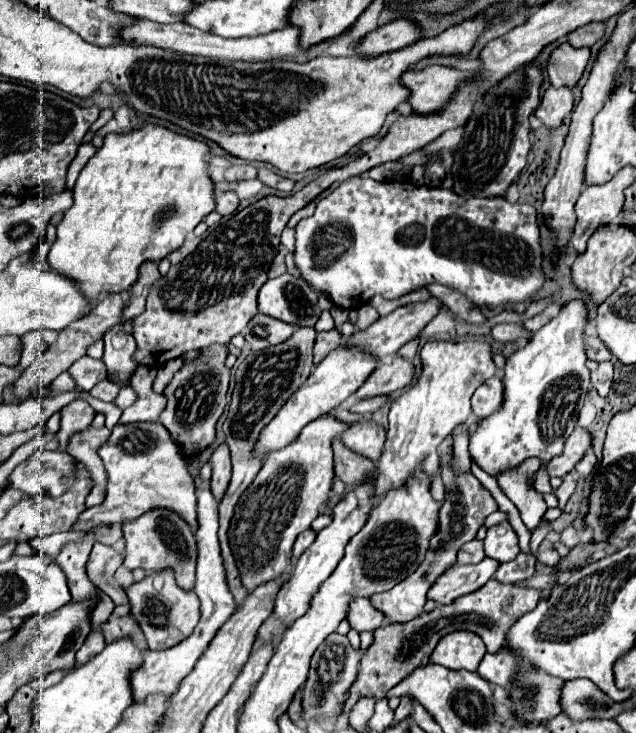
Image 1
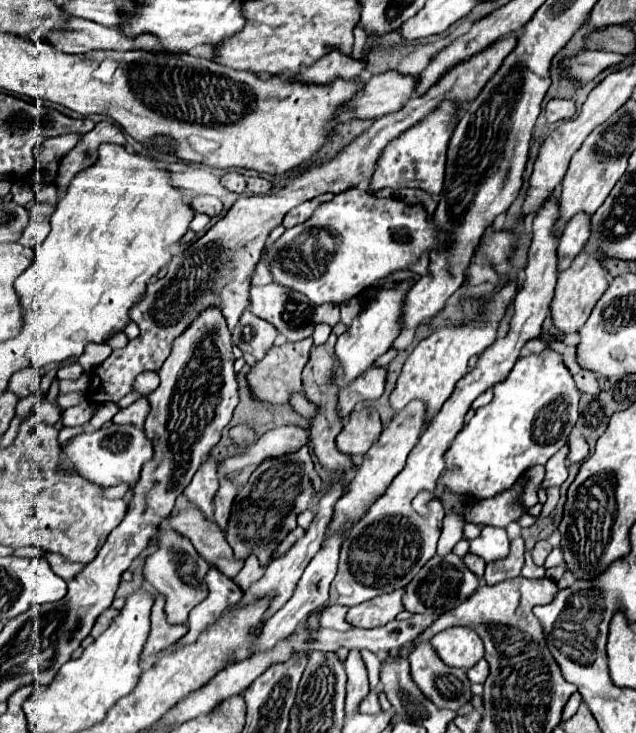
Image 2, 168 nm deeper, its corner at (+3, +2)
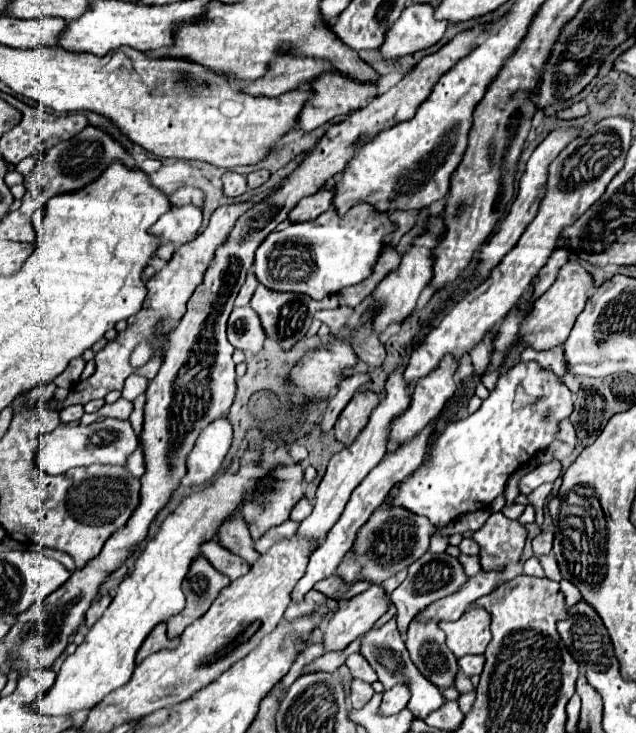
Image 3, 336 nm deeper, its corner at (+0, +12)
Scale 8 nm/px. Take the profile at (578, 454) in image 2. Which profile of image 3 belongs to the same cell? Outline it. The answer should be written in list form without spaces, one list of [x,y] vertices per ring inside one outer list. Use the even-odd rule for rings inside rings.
[[[562,420],[562,424],[558,424],[560,430],[558,430],[558,440],[570,444],[570,446],[576,446],[576,432],[574,432],[574,426],[570,424],[570,420]]]

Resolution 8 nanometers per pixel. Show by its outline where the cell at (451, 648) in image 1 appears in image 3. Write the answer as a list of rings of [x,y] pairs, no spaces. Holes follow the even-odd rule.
[[[482,608],[466,610],[456,622],[440,622],[440,628],[446,632],[446,644],[456,658],[466,654],[484,654],[490,634],[490,614]]]

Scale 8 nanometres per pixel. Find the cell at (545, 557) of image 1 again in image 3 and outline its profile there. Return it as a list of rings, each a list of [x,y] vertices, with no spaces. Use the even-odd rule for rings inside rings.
[[[540,532],[540,534],[532,540],[532,550],[534,550],[536,556],[550,554],[550,550],[552,550],[552,532]]]

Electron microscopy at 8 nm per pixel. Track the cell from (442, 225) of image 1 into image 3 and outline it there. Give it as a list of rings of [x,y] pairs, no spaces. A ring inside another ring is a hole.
[[[358,204],[346,216],[338,216],[336,210],[330,208],[316,220],[290,224],[286,230],[272,232],[256,250],[254,276],[274,292],[296,292],[322,300],[370,276],[382,252],[384,236],[392,230],[394,226],[388,214],[376,212],[370,204]]]

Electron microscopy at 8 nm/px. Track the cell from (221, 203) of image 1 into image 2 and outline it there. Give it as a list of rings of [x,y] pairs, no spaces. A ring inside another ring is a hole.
[[[195,196],[189,204],[195,212],[205,212],[209,216],[219,216],[223,212],[223,202],[217,196]]]

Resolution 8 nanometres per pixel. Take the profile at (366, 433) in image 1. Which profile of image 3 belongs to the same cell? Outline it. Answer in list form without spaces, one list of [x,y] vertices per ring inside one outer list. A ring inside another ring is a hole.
[[[372,390],[356,392],[334,424],[334,438],[344,446],[350,446],[366,426],[374,406],[378,406],[378,396]]]

